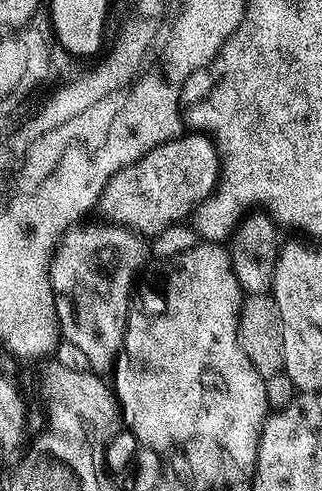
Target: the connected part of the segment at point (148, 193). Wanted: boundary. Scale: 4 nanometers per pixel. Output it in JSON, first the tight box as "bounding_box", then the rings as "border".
{"bounding_box":[96,132,220,239],"border":[[[187,132],[174,141],[164,143],[136,163],[121,169],[102,188],[96,206],[107,222],[130,229],[146,239],[160,231],[185,222],[198,202],[215,188],[220,172],[218,153],[209,137]]]}

